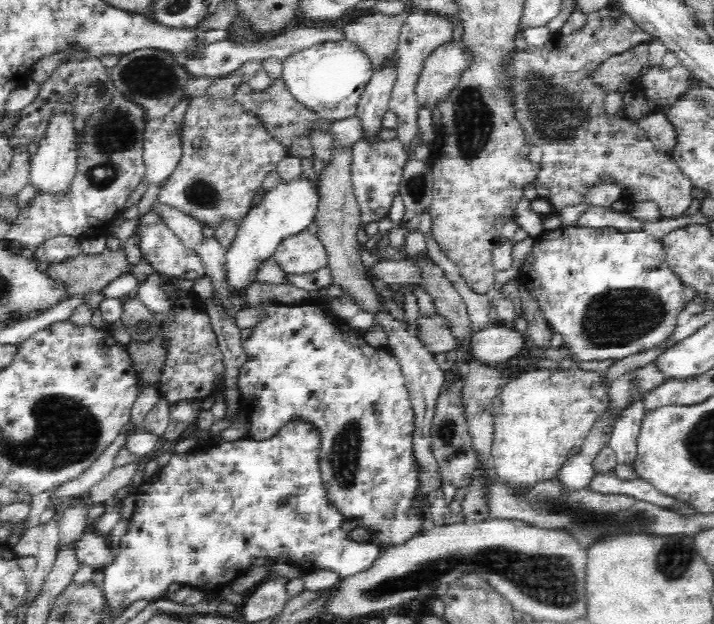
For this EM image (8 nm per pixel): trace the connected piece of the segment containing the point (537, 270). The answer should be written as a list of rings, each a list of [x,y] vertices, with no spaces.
[[[570,226],[545,230],[534,239],[519,277],[528,293],[536,298],[542,316],[552,332],[558,332],[576,360],[620,360],[644,352],[670,338],[678,316],[686,308],[689,293],[665,259],[660,240],[645,231],[619,232],[614,228]]]

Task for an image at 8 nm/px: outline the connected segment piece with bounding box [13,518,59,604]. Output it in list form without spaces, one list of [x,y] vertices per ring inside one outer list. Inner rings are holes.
[[[52,518],[28,529],[14,546],[13,551],[18,557],[36,559],[35,571],[27,577],[27,604],[31,603],[37,588],[51,571],[57,555],[58,535],[58,520]]]

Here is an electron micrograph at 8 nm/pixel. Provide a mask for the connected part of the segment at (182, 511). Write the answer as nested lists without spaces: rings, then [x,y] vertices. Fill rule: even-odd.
[[[288,422],[280,428],[279,432],[272,438],[266,441],[256,441],[253,439],[245,439],[235,442],[210,443],[207,446],[199,447],[192,450],[188,454],[173,453],[169,462],[159,468],[159,470],[144,480],[135,490],[135,509],[133,515],[129,519],[130,526],[126,536],[122,536],[119,541],[119,548],[116,552],[116,560],[108,566],[104,572],[104,597],[108,599],[110,607],[119,607],[120,605],[130,605],[135,600],[145,599],[149,602],[165,598],[166,590],[171,583],[177,582],[180,585],[193,586],[203,592],[216,592],[230,583],[243,571],[250,567],[251,562],[257,558],[270,558],[272,560],[286,557],[290,559],[292,566],[304,569],[310,572],[314,569],[331,570],[338,574],[339,578],[368,570],[372,563],[378,558],[381,550],[378,545],[366,542],[357,543],[356,541],[348,540],[348,531],[342,529],[344,524],[343,516],[325,499],[325,492],[321,485],[320,469],[317,460],[317,452],[320,445],[320,433],[313,428],[311,424],[305,422]]]

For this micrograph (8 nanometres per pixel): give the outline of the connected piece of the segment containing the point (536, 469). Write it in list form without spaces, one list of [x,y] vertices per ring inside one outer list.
[[[575,366],[563,370],[529,369],[504,381],[500,392],[493,398],[494,439],[491,458],[496,477],[516,487],[527,487],[539,480],[553,477],[571,457],[570,449],[581,445],[591,432],[592,426],[596,425],[596,420],[600,420],[600,416],[607,412],[609,383],[606,371],[583,370]]]

